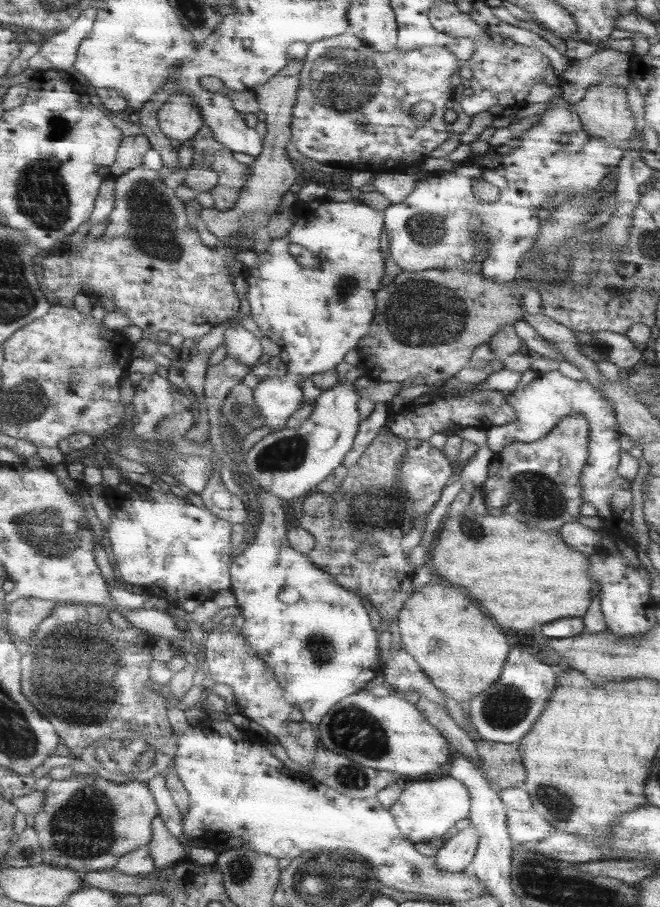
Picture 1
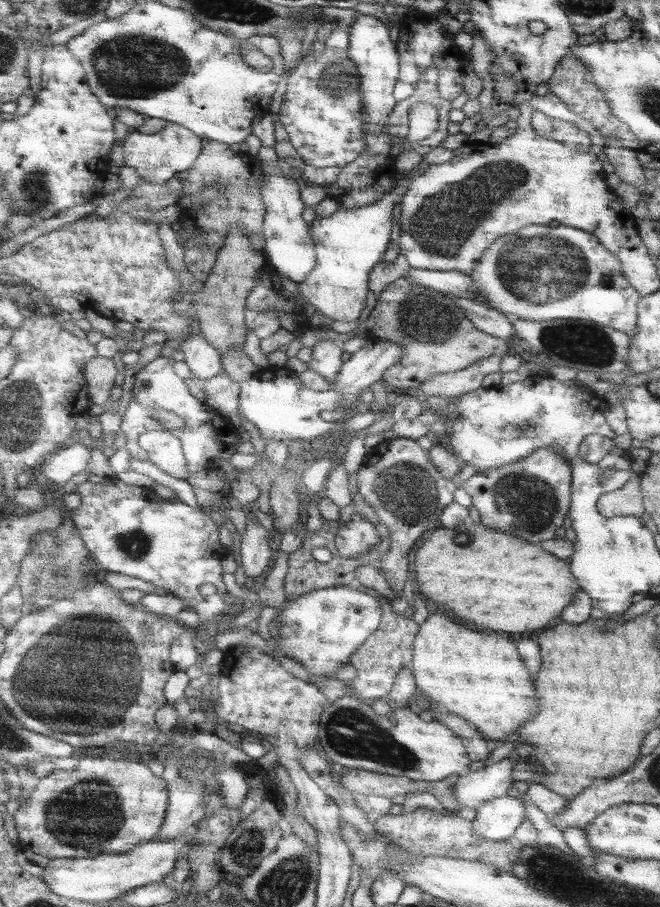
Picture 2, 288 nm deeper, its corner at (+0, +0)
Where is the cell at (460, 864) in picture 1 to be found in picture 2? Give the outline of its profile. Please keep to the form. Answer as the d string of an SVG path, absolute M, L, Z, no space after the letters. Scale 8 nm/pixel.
M509 796L489 800L479 810L473 822L473 832L481 840L491 842L509 842L515 834L515 828L521 826L525 816L525 806Z

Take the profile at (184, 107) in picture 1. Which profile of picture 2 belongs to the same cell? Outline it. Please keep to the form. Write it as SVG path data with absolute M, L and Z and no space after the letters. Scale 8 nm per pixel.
M169 122L169 126L163 128L159 134L143 134L139 130L133 130L127 134L123 142L125 142L123 148L125 164L127 164L125 168L135 168L141 174L141 178L157 184L171 182L177 174L191 170L205 148L205 140L201 136L175 122Z

